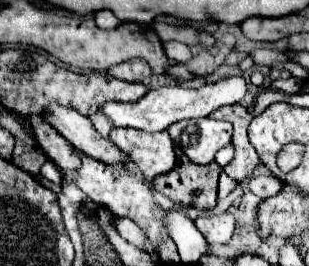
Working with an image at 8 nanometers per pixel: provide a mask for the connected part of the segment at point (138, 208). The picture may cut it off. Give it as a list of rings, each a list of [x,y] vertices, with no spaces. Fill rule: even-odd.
[[[82,152],[78,154],[82,158],[82,170],[78,170],[78,176],[76,176],[78,188],[96,204],[106,206],[114,216],[126,216],[134,220],[158,250],[158,236],[168,238],[168,234],[166,234],[166,228],[162,226],[162,220],[158,218],[160,206],[154,202],[150,188],[142,182],[142,178],[138,174],[132,174],[126,166],[106,166],[102,162],[94,162],[92,158],[86,158],[86,154]]]

